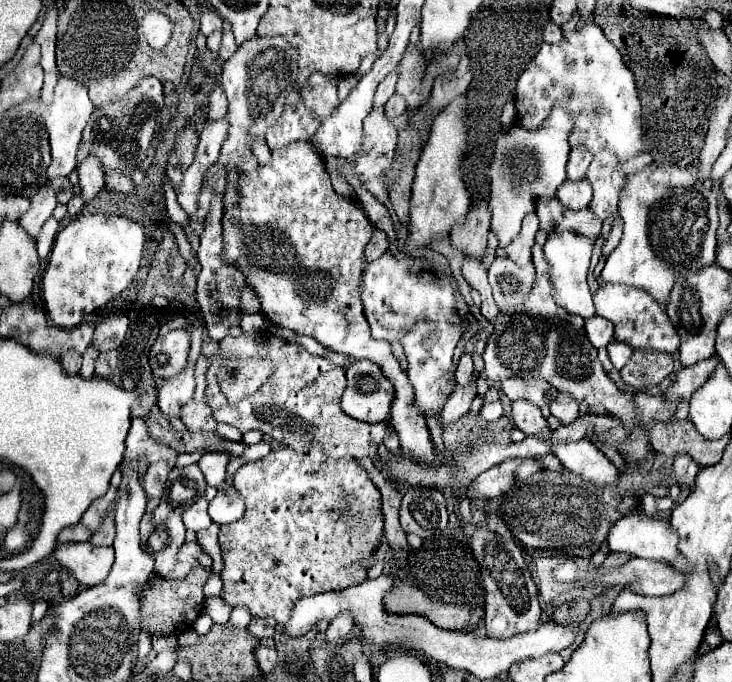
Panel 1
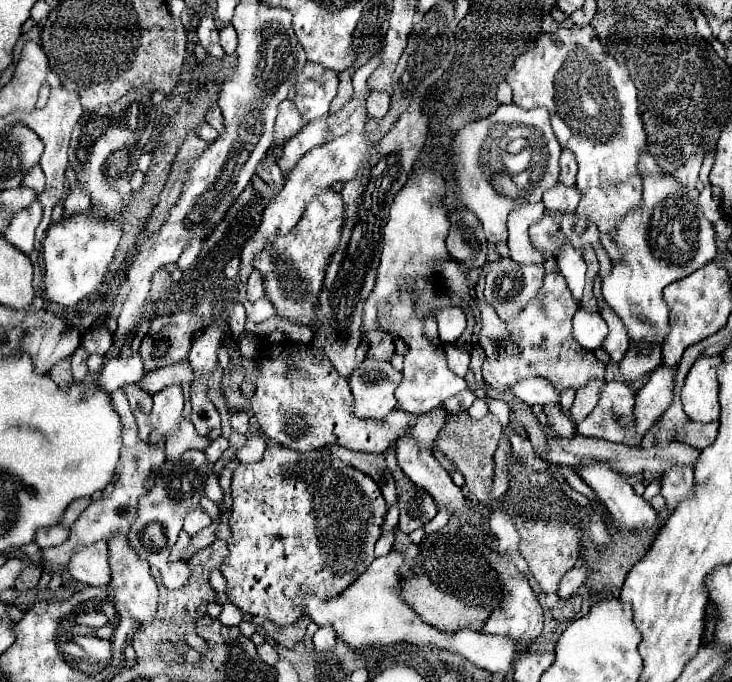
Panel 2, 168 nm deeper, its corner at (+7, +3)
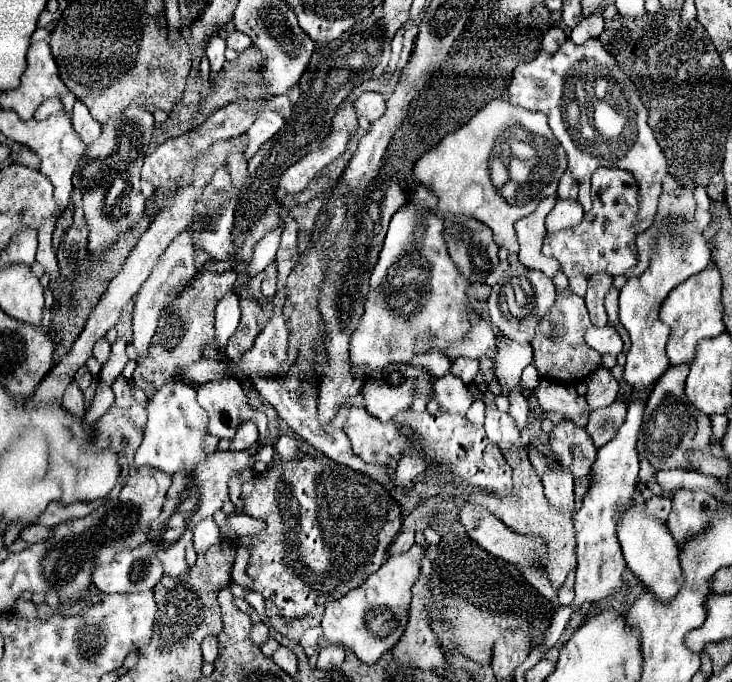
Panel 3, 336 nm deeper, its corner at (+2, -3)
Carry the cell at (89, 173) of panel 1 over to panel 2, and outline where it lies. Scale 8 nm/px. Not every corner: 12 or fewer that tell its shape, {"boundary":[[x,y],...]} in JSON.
{"boundary":[[79,184],[67,194],[67,216],[83,214],[91,206],[87,190]]}

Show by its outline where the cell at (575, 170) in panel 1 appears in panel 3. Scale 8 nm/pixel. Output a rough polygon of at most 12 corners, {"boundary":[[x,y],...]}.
{"boundary":[[564,172],[558,186],[558,198],[576,198],[578,180]]}

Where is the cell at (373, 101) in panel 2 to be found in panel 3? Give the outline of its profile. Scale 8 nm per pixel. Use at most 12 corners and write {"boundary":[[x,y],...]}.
{"boundary":[[366,92],[356,100],[356,114],[378,120],[386,112],[386,98]]}

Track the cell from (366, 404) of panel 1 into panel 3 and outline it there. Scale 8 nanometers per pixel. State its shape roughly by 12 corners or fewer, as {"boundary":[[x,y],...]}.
{"boundary":[[390,364],[364,382],[364,408],[380,422],[412,402],[420,368]]}

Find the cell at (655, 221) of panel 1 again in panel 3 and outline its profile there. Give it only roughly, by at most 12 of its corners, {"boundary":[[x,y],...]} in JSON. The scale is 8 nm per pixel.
{"boundary":[[694,220],[662,222],[650,266],[620,288],[632,346],[624,378],[652,386],[670,366],[658,320],[674,286],[712,262]]}

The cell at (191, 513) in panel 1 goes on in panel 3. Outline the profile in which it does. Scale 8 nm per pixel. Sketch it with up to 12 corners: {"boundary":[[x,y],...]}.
{"boundary":[[212,518],[194,526],[194,548],[202,552],[220,542],[218,526]]}

